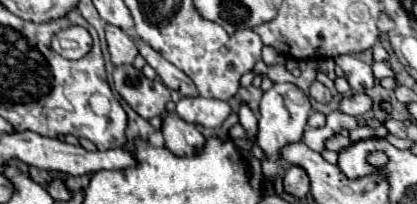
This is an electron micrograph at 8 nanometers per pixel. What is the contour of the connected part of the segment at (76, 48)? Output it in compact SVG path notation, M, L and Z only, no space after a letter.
M68 27L54 35L52 49L66 59L80 59L92 47L92 37L84 27Z

